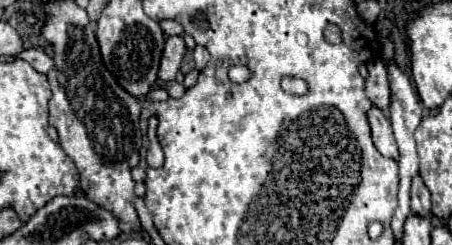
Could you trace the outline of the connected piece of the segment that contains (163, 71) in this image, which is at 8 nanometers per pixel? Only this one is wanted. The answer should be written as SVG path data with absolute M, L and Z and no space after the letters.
M168 36L166 38L162 60L160 60L160 78L164 82L174 80L174 76L176 76L176 72L180 68L184 52L186 52L186 46L184 46L182 36Z

